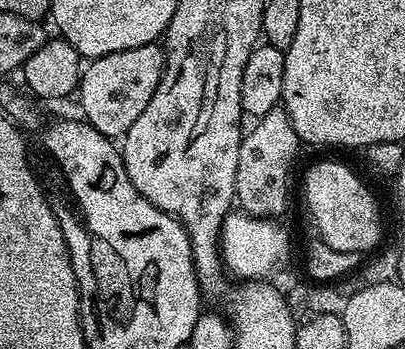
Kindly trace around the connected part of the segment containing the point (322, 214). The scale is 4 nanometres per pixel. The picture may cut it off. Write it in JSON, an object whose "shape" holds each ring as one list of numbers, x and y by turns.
{"shape":[[334,159,312,164,302,179,302,195,306,198,310,219,318,230,315,231,317,238,332,245,332,249,340,249,344,253,370,253,379,246,382,215,378,212,378,203,366,188,365,181,352,168]]}

